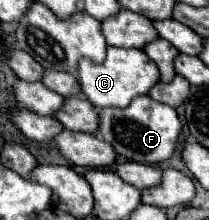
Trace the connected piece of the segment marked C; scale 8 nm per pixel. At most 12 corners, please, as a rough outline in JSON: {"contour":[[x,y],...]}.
{"contour":[[108,47],[104,63],[78,61],[82,93],[126,107],[158,83],[142,49]]}

